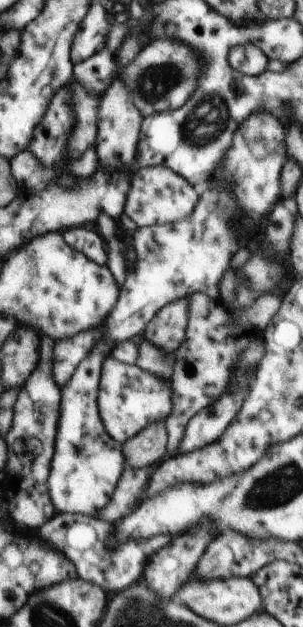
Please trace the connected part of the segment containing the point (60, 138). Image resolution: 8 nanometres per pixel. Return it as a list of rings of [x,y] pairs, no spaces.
[[[68,87],[61,89],[50,102],[50,111],[46,111],[37,129],[33,131],[34,143],[30,143],[28,151],[32,151],[42,163],[56,165],[56,161],[66,155],[64,145],[72,135],[72,125],[76,123],[74,115],[70,113],[70,91]]]

